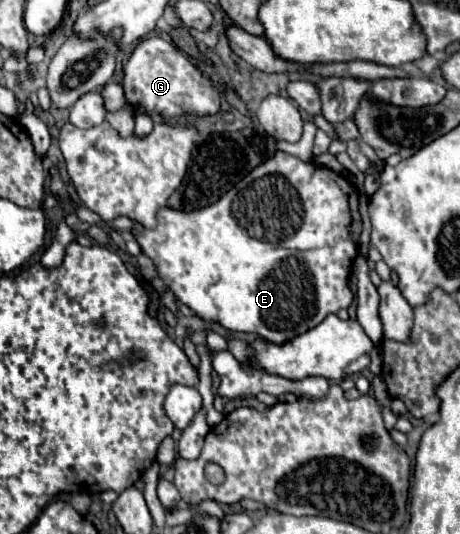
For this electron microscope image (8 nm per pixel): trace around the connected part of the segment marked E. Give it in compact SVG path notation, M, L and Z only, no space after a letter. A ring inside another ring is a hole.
M278 151L272 159L258 165L252 173L248 173L248 177L244 177L244 181L236 183L228 193L224 193L224 197L220 197L220 201L216 201L216 205L208 205L208 209L194 209L192 213L180 213L178 209L162 207L158 211L156 219L158 219L158 225L154 229L144 229L144 225L140 225L138 221L132 221L134 223L132 235L136 237L138 245L142 245L142 251L152 259L160 279L174 291L174 295L182 303L186 303L206 323L214 321L214 323L226 327L228 331L254 333L258 337L262 337L264 341L282 345L282 343L290 341L292 337L316 327L320 321L324 321L326 315L338 313L340 309L348 309L348 305L354 299L352 291L348 287L348 275L350 275L352 261L358 255L358 237L360 237L360 229L362 229L362 221L358 215L358 191L352 187L352 183L334 175L330 169L326 169L314 161L306 163L294 155Z

